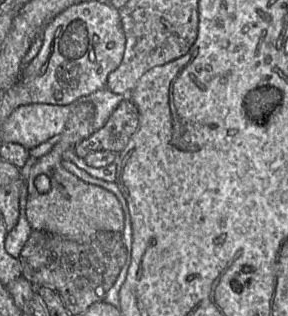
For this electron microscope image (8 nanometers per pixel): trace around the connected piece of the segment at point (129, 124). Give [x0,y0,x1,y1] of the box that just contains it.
[73,97,139,158]

